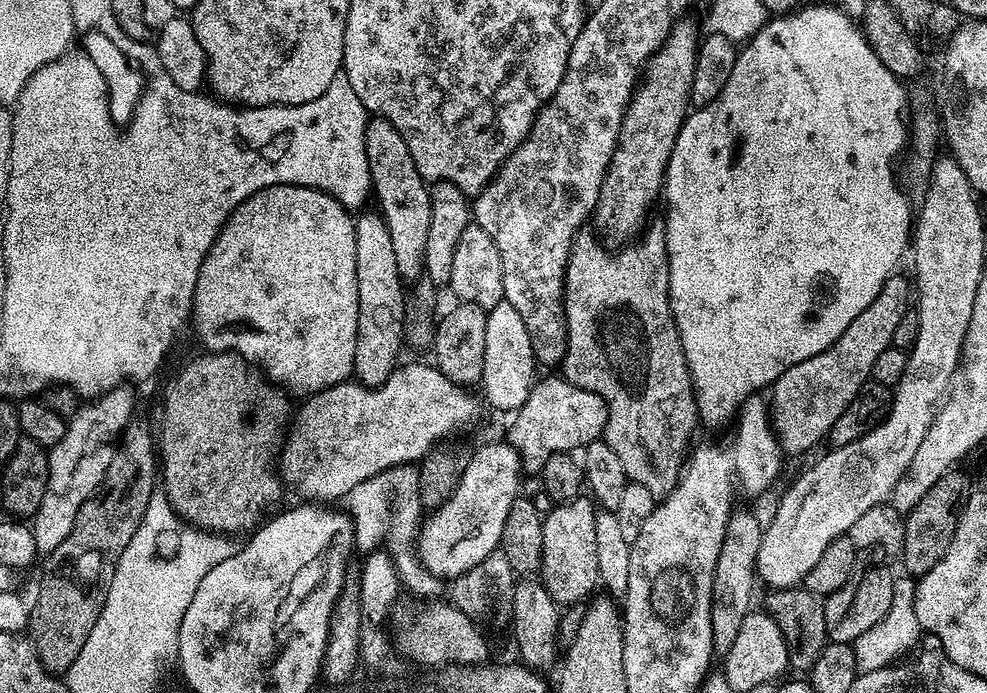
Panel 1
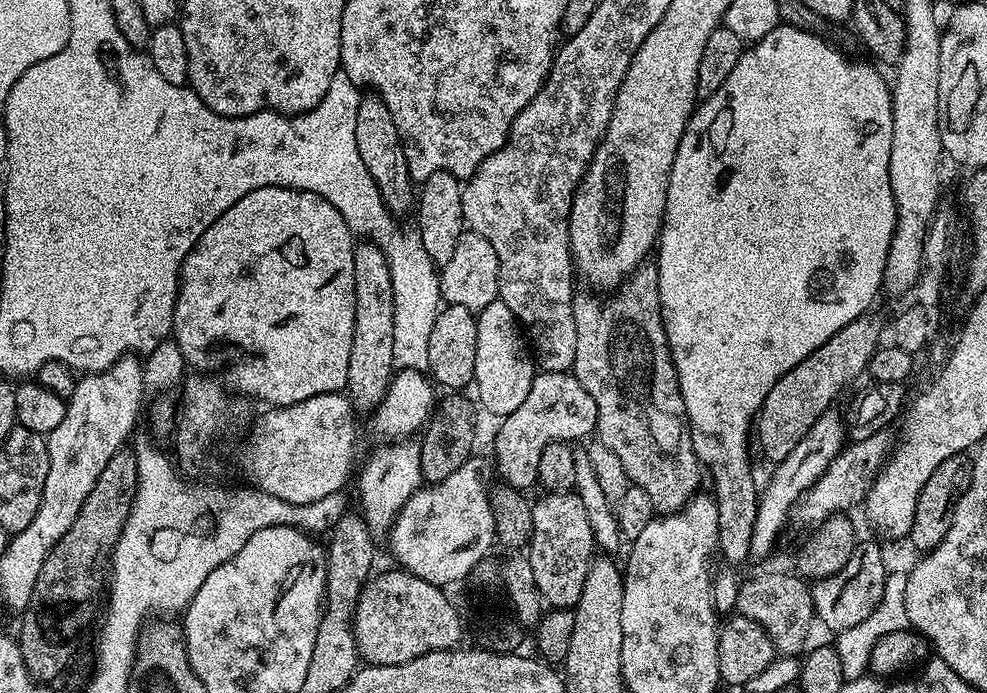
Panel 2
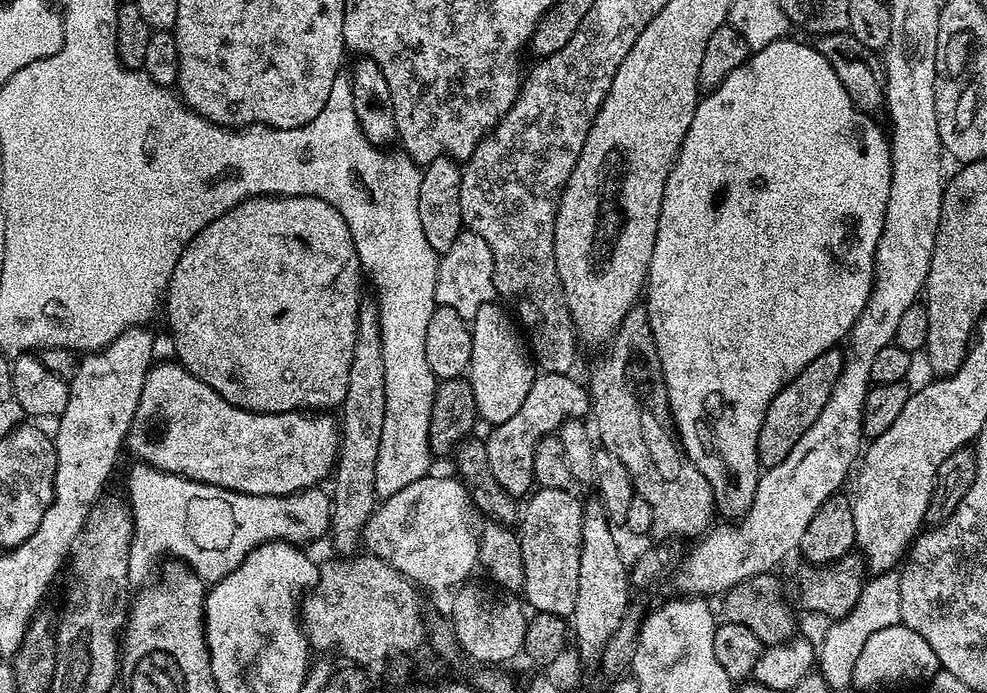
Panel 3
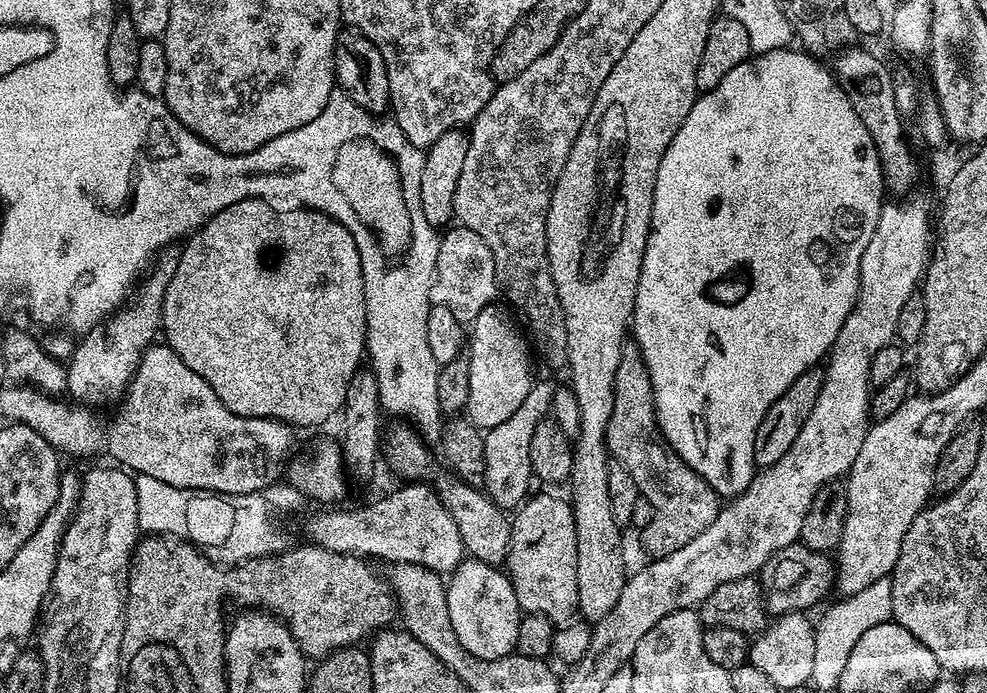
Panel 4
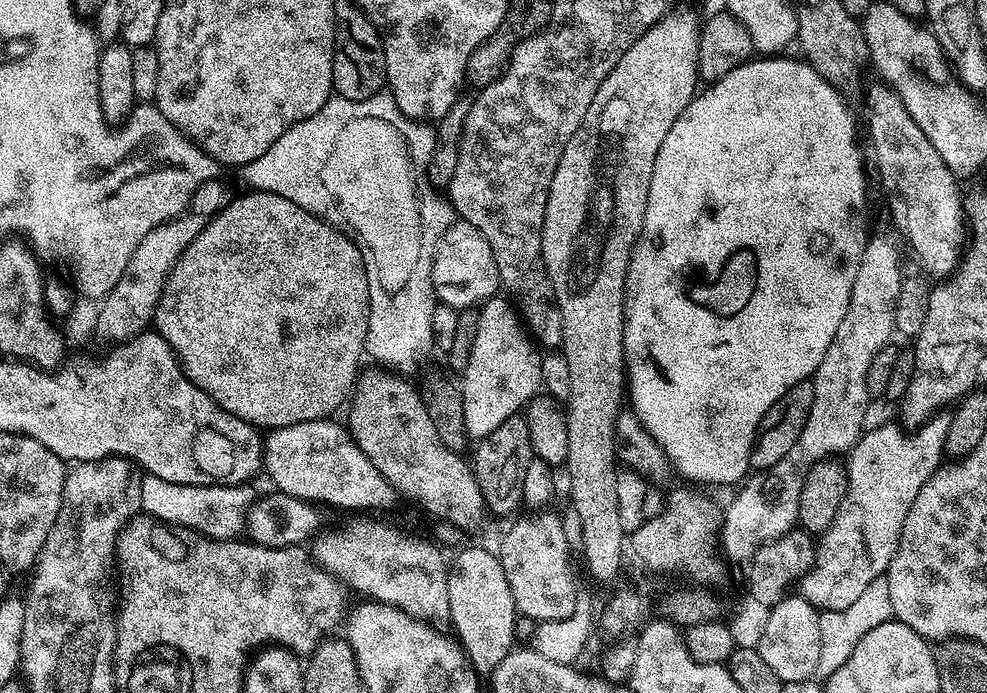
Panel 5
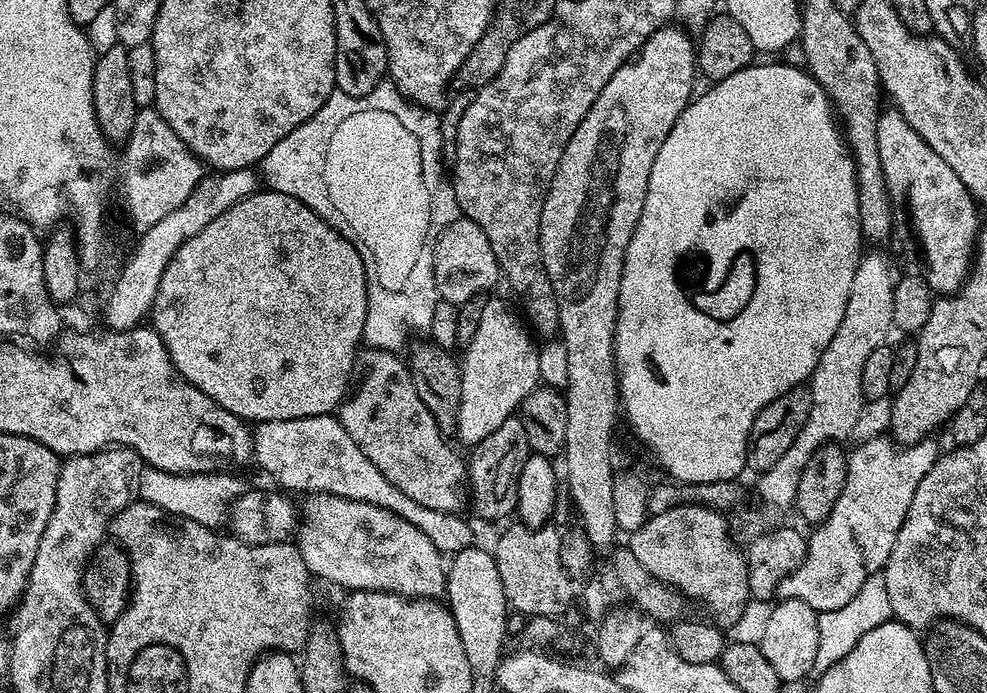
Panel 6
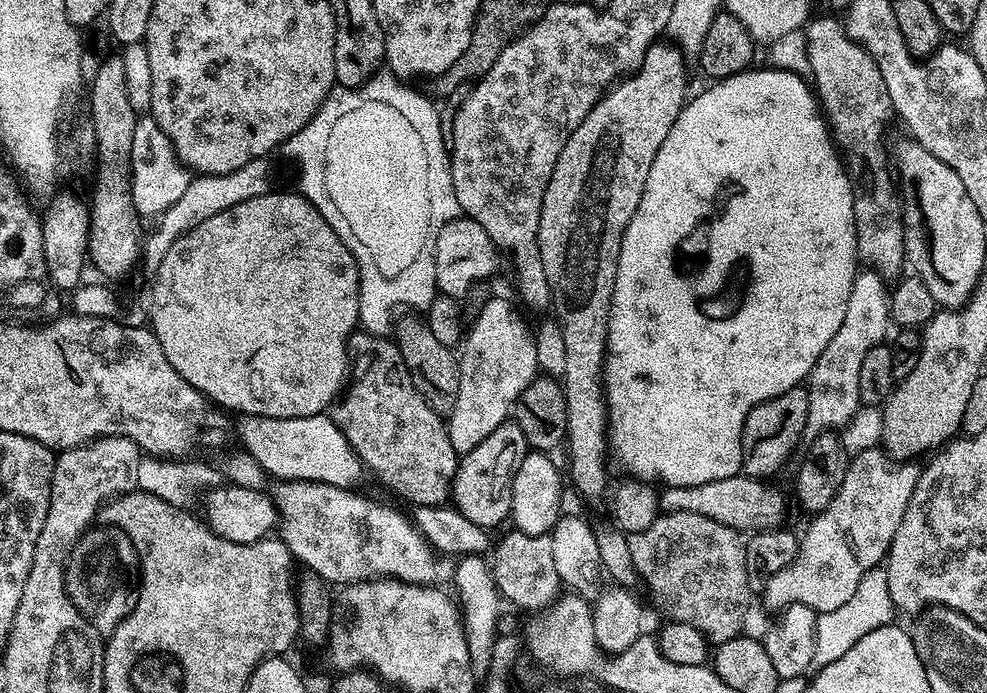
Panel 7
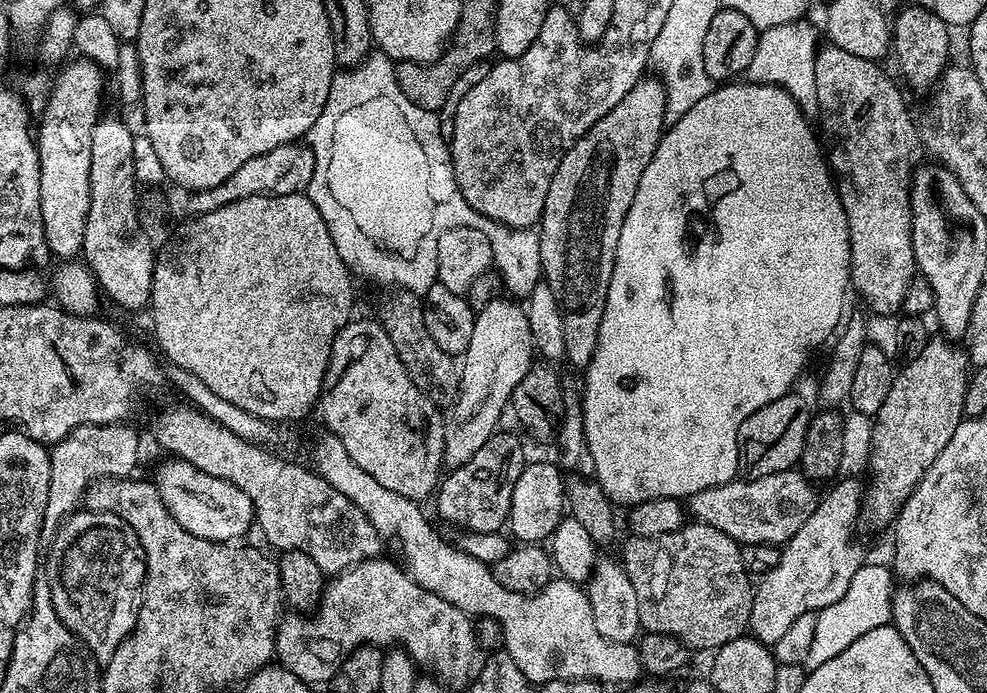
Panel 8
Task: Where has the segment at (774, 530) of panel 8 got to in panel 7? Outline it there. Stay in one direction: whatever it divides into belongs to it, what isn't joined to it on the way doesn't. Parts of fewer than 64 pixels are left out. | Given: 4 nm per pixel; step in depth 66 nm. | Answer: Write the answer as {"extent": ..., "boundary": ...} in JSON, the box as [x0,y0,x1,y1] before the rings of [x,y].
{"extent":[659,474,786,532],"boundary":[[[741,474],[718,482],[706,482],[702,486],[665,487],[659,495],[660,509],[663,513],[702,514],[739,532],[768,531],[783,525],[786,502],[780,491],[765,484],[761,479]]]}

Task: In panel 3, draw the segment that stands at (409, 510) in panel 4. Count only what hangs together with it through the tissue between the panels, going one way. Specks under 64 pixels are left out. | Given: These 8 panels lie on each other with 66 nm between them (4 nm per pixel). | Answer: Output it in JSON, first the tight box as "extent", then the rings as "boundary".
{"extent":[362,476,480,592],"boundary":[[[420,476],[385,500],[383,497],[366,522],[362,537],[363,547],[371,555],[392,564],[413,584],[432,592],[463,585],[471,577],[468,575],[477,571],[480,558],[477,509],[468,489],[459,479],[449,476]]]}

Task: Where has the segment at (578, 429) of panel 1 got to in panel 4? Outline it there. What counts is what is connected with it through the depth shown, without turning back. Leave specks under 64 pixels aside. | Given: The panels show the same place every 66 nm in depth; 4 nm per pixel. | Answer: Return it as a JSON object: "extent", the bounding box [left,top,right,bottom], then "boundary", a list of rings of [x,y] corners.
{"extent":[483,383,553,510],"boundary":[[[533,383],[526,400],[518,410],[515,410],[506,422],[501,422],[484,432],[486,474],[483,491],[499,508],[515,510],[529,495],[528,483],[533,483],[534,480],[530,466],[530,438],[534,438],[534,426],[538,426],[538,422],[542,422],[549,415],[553,391],[553,385]]]}

